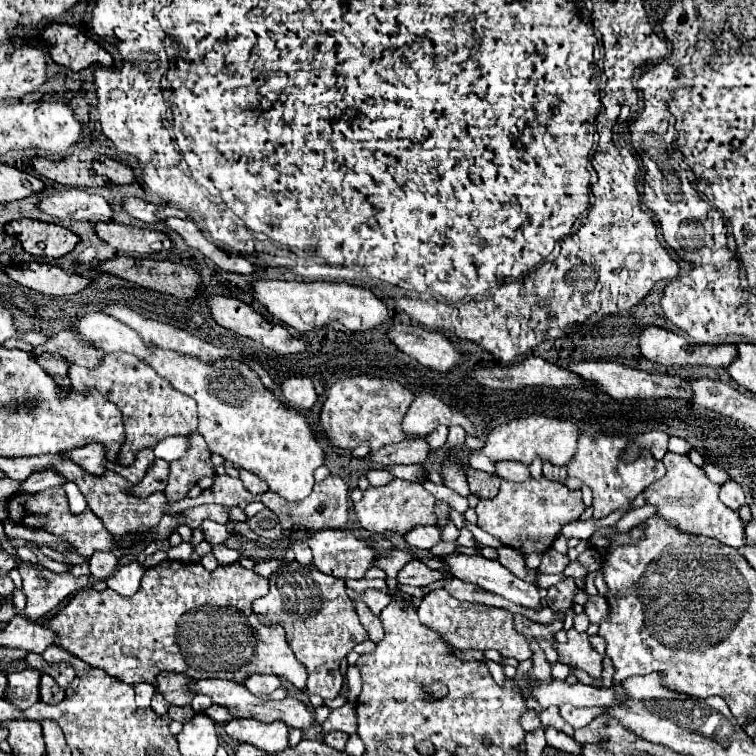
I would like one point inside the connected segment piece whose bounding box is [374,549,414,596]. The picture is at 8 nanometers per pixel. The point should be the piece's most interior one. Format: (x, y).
(391, 561)

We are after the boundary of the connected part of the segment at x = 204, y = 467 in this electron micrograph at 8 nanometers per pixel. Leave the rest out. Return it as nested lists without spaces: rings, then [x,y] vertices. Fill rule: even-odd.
[[[198,431],[190,433],[190,449],[188,453],[170,463],[170,477],[166,485],[168,501],[177,501],[184,497],[200,477],[216,475],[214,465],[210,463],[210,449]]]

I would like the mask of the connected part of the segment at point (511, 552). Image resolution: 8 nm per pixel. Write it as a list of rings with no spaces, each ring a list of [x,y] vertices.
[[[500,546],[497,553],[498,560],[504,567],[512,571],[518,578],[534,583],[538,571],[531,570],[526,566],[525,559],[520,551],[508,546]]]

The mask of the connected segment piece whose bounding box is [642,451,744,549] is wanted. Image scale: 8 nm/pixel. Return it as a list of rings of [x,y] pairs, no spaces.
[[[668,451],[662,461],[666,465],[666,475],[642,491],[646,503],[654,505],[656,513],[682,533],[712,537],[724,545],[740,549],[744,545],[744,523],[740,521],[738,511],[726,507],[718,499],[718,485],[712,483],[706,473],[688,459],[688,455]]]

